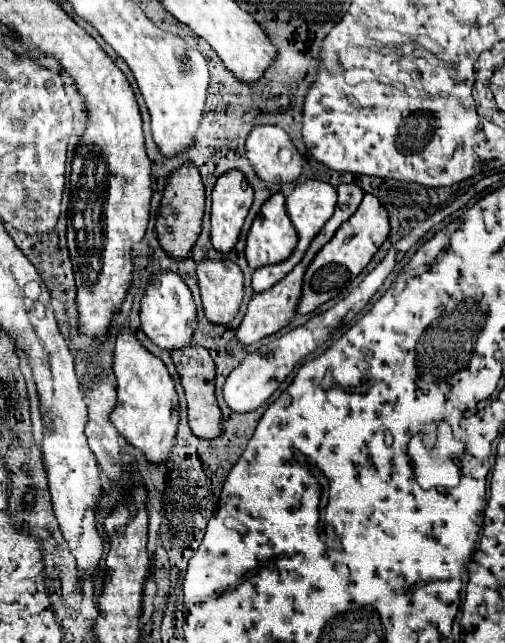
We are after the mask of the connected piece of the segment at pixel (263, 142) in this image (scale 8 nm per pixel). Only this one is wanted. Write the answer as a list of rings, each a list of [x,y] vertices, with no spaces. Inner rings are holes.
[[[258,126],[246,140],[246,156],[256,174],[272,184],[296,182],[302,172],[302,154],[292,144],[290,136],[280,126]],[[282,148],[292,150],[292,160],[282,164],[278,152]]]

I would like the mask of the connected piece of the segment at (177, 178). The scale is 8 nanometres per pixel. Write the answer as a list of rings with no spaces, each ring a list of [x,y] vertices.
[[[186,162],[186,164],[182,164],[182,168],[174,170],[166,178],[166,188],[164,188],[160,210],[158,210],[158,216],[156,216],[156,232],[158,232],[160,246],[168,254],[172,254],[174,258],[186,258],[190,248],[194,246],[194,242],[200,236],[202,216],[204,216],[204,184],[202,184],[202,176],[200,176],[198,166],[194,168],[192,162]]]

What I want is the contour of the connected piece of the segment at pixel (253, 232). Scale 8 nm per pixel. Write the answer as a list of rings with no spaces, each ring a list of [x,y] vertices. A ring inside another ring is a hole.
[[[276,192],[274,196],[270,196],[270,200],[266,200],[260,208],[260,214],[254,218],[252,228],[248,232],[248,240],[246,240],[246,260],[250,268],[260,268],[260,266],[268,266],[268,264],[278,264],[286,258],[290,258],[290,254],[296,248],[296,228],[292,226],[288,212],[286,212],[286,196],[282,192]]]

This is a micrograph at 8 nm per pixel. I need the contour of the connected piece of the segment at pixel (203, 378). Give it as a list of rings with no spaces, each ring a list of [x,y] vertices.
[[[190,344],[184,348],[172,350],[172,360],[174,360],[178,376],[182,380],[182,386],[184,386],[184,394],[186,394],[186,402],[188,402],[188,422],[190,422],[192,432],[200,438],[218,436],[218,432],[222,432],[222,426],[220,426],[222,414],[220,414],[220,408],[214,398],[214,362],[212,362],[208,350],[202,346]]]

